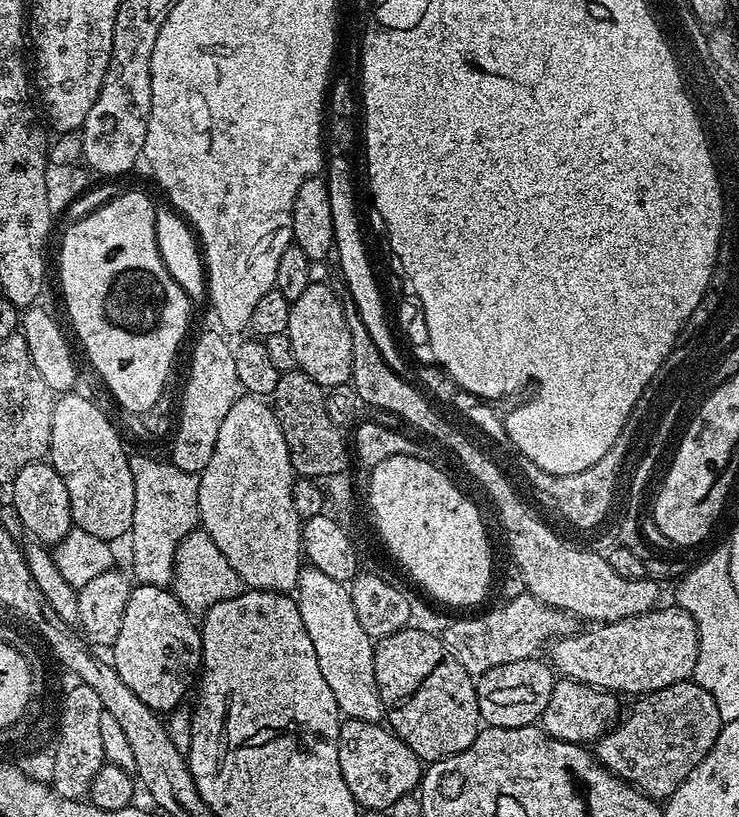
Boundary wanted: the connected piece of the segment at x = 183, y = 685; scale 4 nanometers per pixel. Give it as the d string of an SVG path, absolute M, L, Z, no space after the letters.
M136 584L126 602L126 614L122 614L122 630L118 630L118 638L110 649L110 663L118 678L122 678L122 682L126 682L126 686L130 686L130 690L134 690L134 694L138 694L138 698L150 706L150 710L161 714L174 711L183 702L188 687L191 684L193 687L194 677L201 671L200 628L197 621L195 624L191 619L195 620L168 588Z

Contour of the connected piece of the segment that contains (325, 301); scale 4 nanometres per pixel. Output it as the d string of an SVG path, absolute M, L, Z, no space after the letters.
M313 282L306 286L306 290L302 290L298 299L291 301L291 306L287 334L290 346L294 346L297 369L314 378L314 382L318 382L325 390L349 383L352 379L350 326L346 326L341 297L336 296L330 285Z

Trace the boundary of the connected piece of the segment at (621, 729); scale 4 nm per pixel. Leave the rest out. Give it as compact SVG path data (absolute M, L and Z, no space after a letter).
M689 678L682 682L674 682L674 686L666 686L662 690L654 690L637 699L632 709L627 709L626 715L617 723L616 727L610 729L607 734L601 736L594 744L594 755L604 767L612 771L616 776L620 776L627 784L633 784L639 792L653 798L667 798L674 794L674 790L678 790L678 786L682 786L682 782L694 770L694 766L698 766L702 762L702 758L706 758L706 754L710 754L710 750L714 746L714 742L718 738L722 721L718 714L718 706L714 706L714 698L710 698L710 694L706 694L706 690L702 690L702 686L698 686L695 680Z

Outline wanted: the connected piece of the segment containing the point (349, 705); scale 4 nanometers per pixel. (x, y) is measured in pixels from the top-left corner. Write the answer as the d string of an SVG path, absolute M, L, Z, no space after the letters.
M306 564L299 572L294 599L314 645L322 678L333 691L341 715L351 720L381 723L385 715L374 674L375 643L359 625L347 585Z

